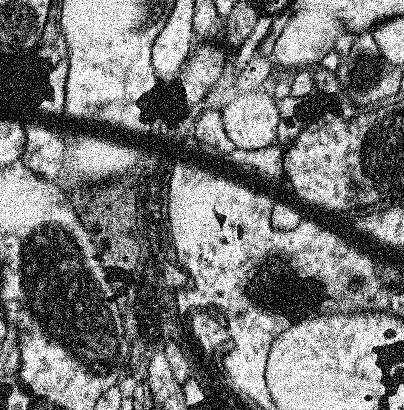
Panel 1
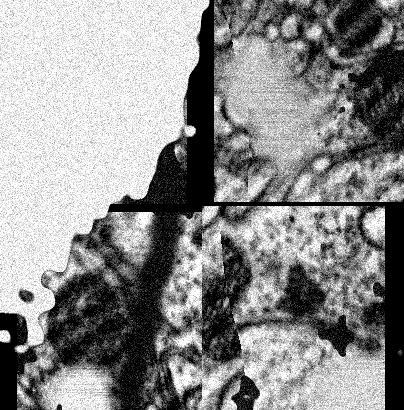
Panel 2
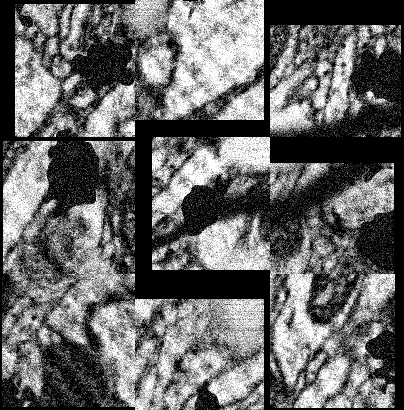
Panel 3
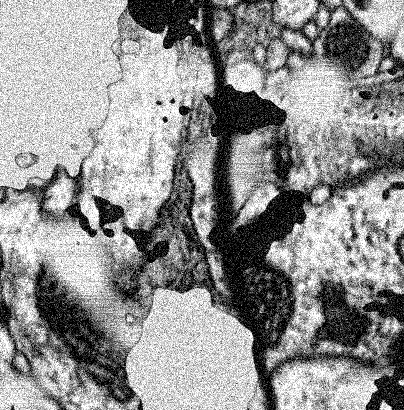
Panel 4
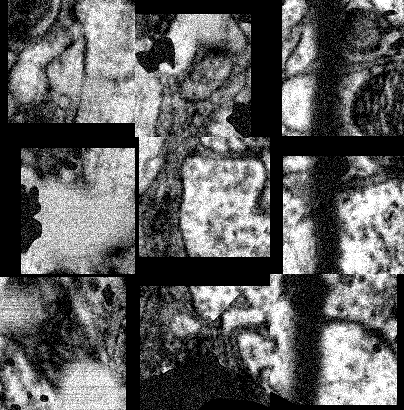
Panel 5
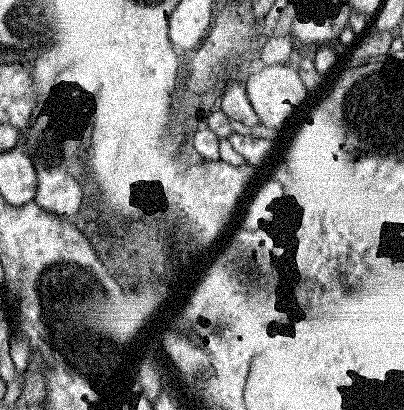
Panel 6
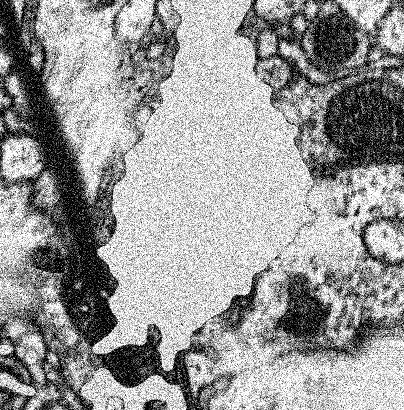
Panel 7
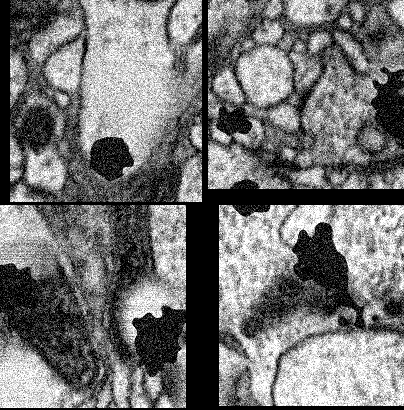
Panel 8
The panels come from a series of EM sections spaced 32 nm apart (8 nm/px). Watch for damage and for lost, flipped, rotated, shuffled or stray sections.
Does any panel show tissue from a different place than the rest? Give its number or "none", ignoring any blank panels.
3

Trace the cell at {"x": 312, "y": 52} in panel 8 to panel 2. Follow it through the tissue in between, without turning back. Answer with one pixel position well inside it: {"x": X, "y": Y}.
{"x": 291, "y": 25}

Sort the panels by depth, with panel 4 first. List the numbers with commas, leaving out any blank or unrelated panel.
4, 7, 2, 5, 1, 6, 8

